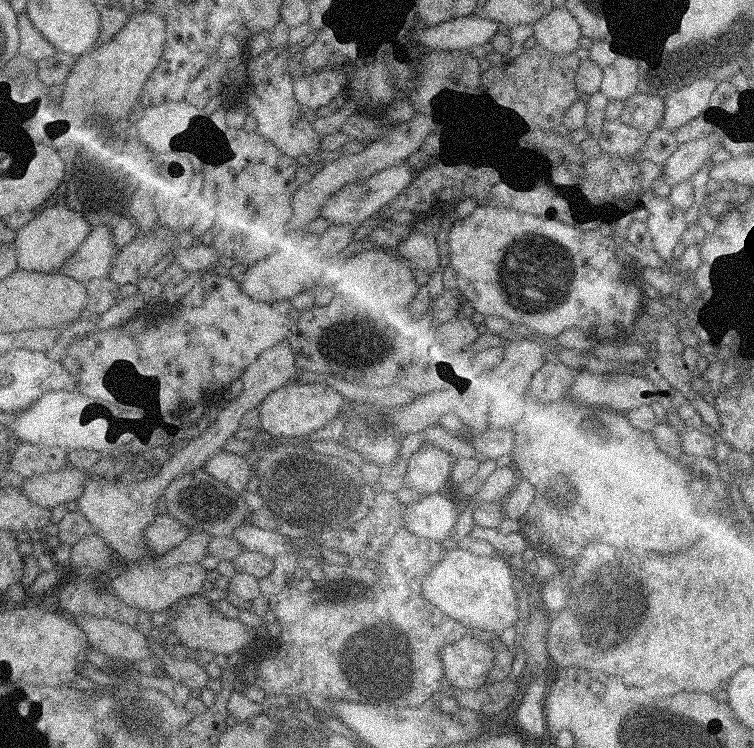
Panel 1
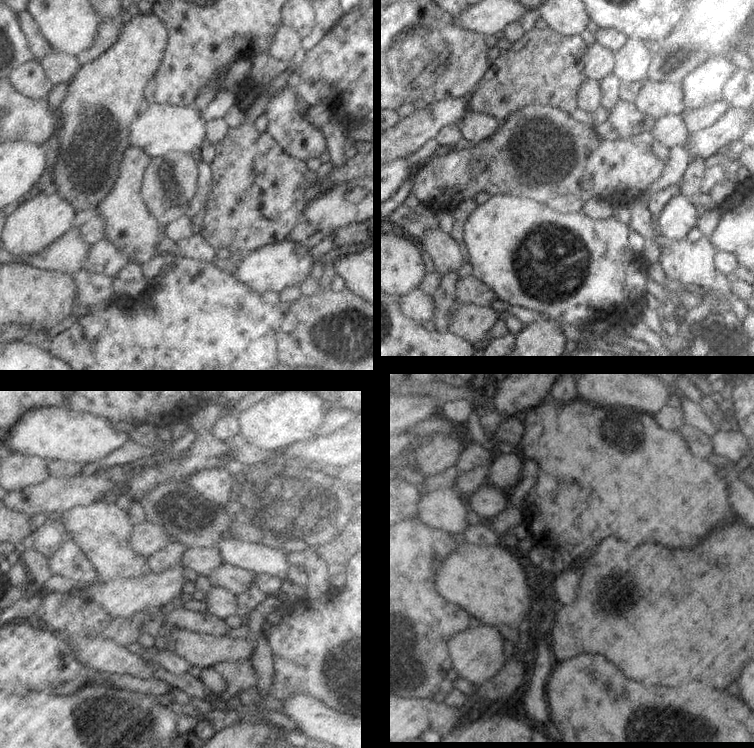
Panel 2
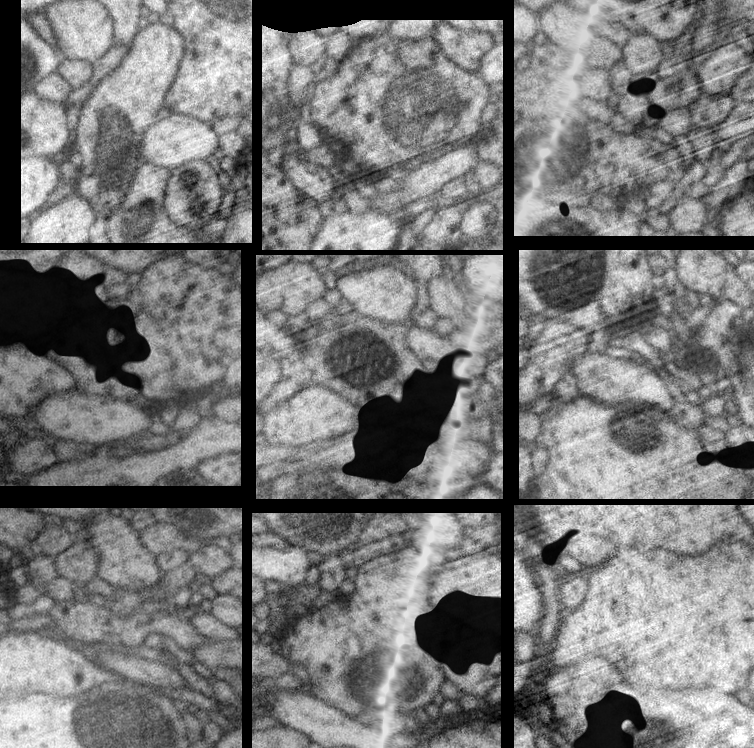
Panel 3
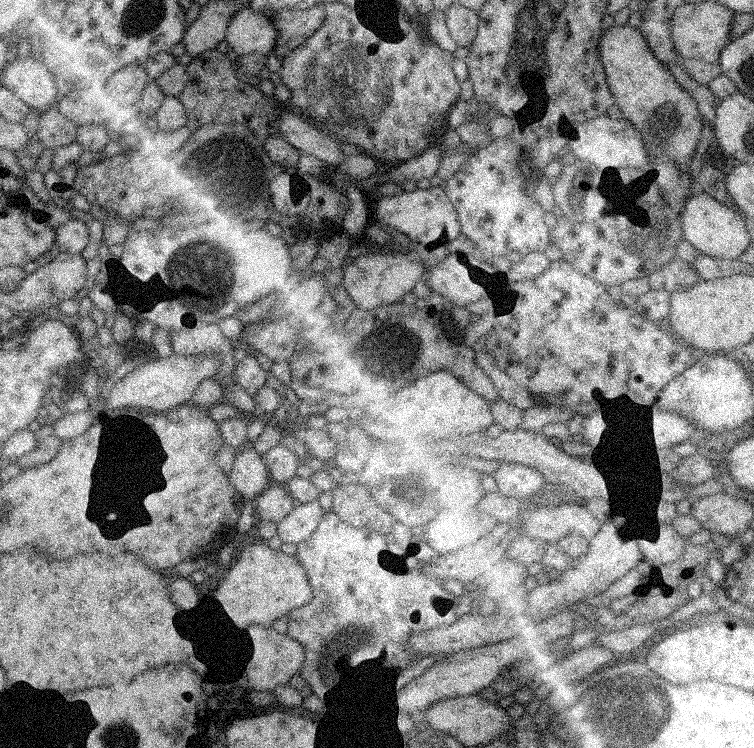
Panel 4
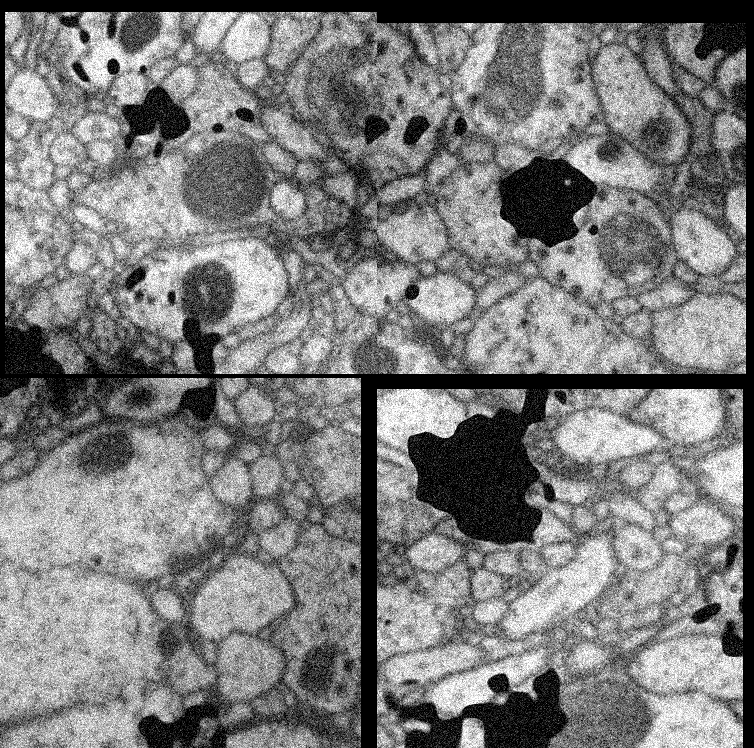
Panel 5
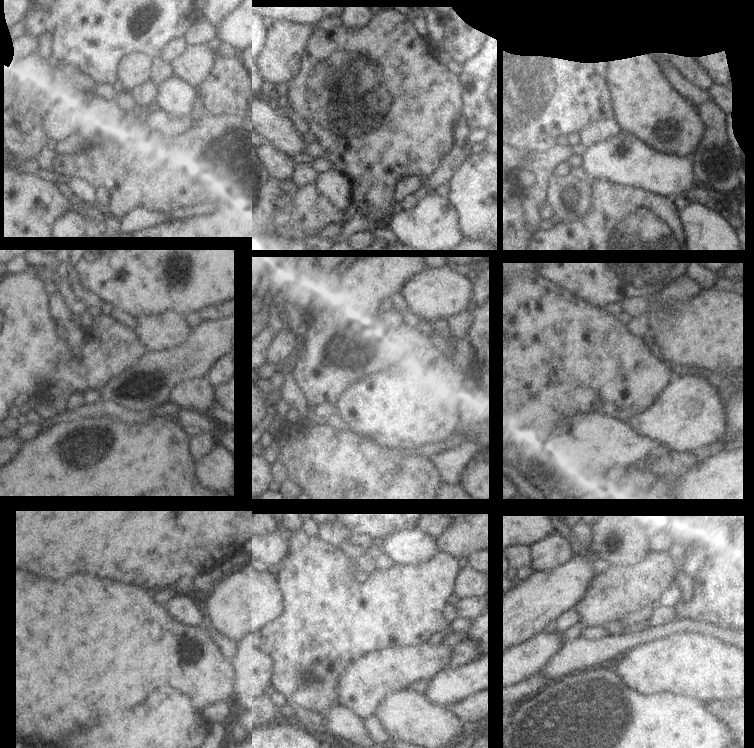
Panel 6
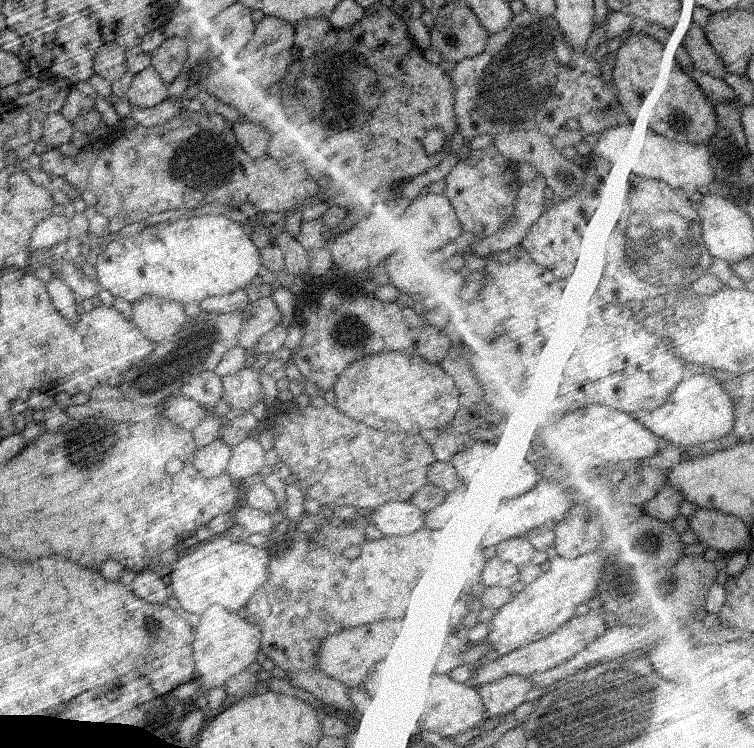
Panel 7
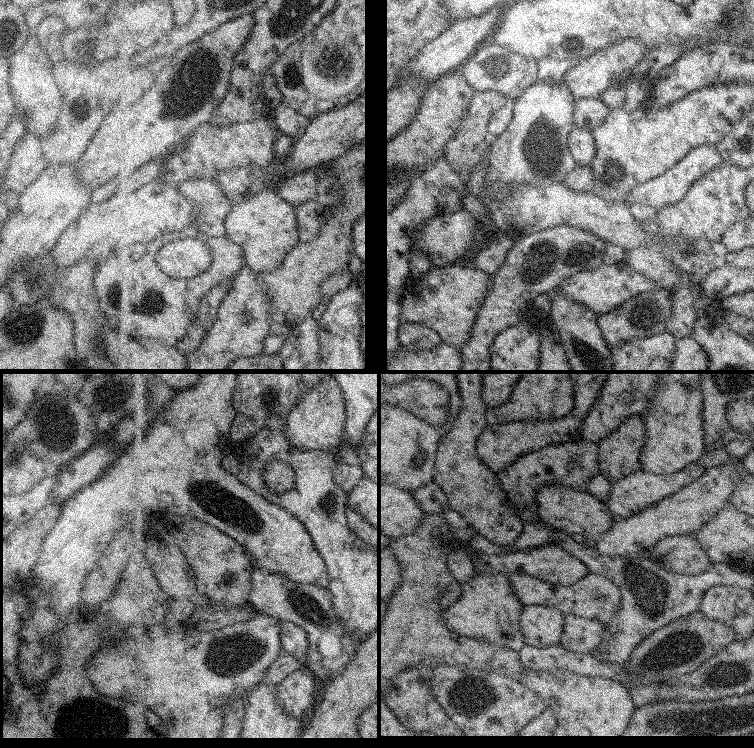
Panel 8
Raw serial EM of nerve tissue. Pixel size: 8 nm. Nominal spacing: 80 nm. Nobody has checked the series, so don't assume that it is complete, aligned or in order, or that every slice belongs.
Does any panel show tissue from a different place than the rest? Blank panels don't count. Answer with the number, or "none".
8

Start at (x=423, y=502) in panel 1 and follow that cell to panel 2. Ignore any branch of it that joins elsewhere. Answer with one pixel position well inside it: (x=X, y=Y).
(x=445, y=510)

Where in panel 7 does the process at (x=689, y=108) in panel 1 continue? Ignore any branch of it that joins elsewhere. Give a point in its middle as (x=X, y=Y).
(x=2, y=67)

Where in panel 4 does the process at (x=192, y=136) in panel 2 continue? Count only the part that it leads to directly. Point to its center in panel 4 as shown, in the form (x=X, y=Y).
(x=606, y=144)

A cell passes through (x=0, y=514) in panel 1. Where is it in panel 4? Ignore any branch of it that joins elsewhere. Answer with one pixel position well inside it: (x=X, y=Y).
(x=719, y=515)

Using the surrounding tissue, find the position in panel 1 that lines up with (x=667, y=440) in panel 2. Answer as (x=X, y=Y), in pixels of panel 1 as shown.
(x=644, y=441)

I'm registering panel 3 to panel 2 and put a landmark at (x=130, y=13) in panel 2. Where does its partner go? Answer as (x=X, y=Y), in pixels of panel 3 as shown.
(x=151, y=23)

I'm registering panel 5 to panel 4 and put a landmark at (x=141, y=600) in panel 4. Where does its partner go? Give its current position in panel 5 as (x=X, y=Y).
(x=128, y=610)

